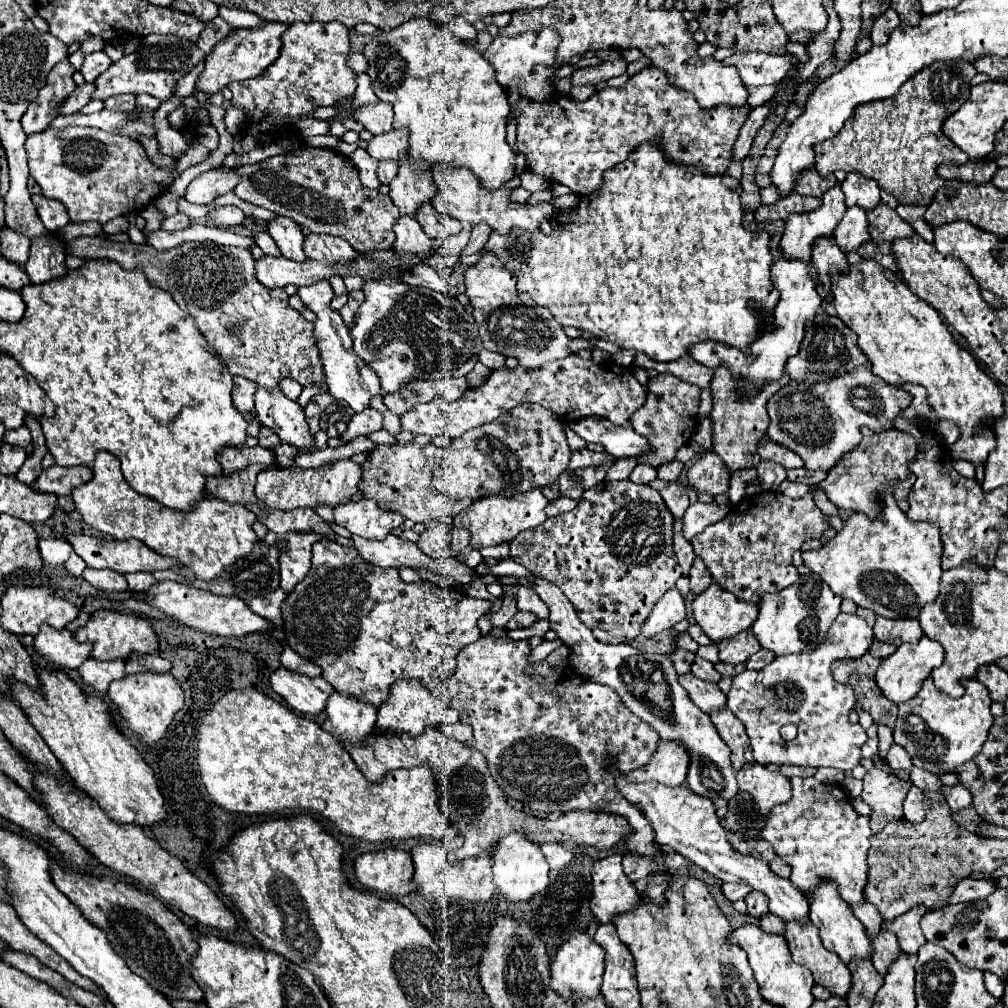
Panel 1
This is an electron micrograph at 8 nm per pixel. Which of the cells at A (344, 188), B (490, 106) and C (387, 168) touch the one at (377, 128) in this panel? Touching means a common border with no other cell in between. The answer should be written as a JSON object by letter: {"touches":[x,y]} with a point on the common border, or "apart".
{"A":"apart","B":{"touches":[391,108]},"C":"apart"}

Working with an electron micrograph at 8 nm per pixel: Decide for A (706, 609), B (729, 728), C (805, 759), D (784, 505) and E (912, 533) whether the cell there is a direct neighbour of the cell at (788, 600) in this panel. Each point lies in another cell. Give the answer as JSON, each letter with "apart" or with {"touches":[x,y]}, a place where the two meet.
{"A":{"touches":[756,618]},"B":"apart","C":{"touches":[828,632]},"D":{"touches":[781,591]},"E":{"touches":[827,584]}}

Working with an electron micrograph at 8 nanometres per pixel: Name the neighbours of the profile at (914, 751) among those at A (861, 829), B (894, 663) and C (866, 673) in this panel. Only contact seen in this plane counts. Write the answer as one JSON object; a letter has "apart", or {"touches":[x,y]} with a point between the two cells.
{"A":"apart","B":{"touches":[915,693]},"C":{"touches":[896,715]}}

